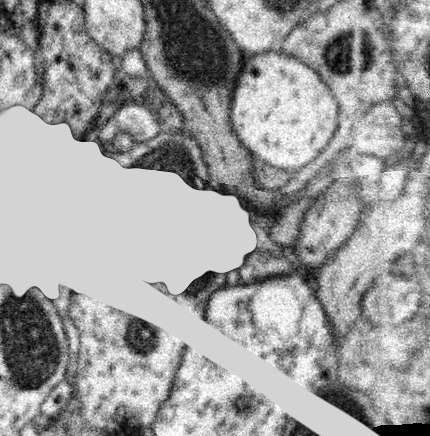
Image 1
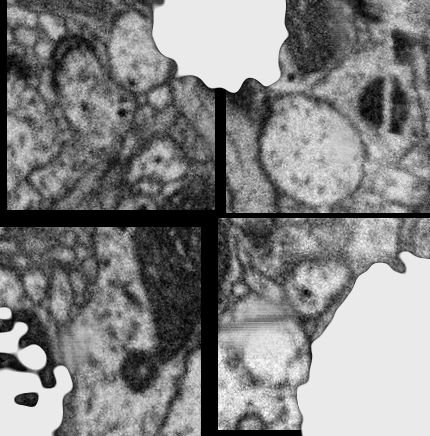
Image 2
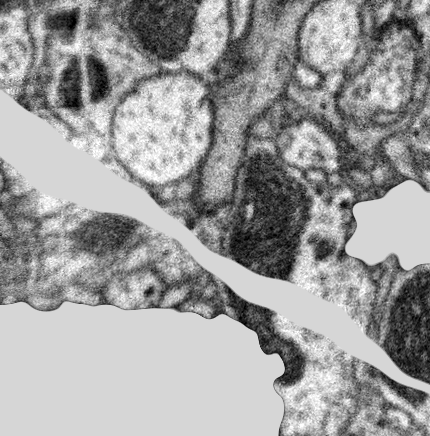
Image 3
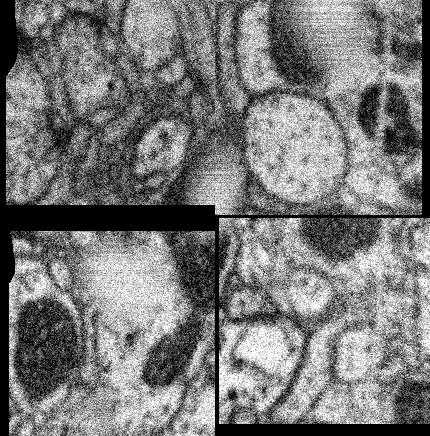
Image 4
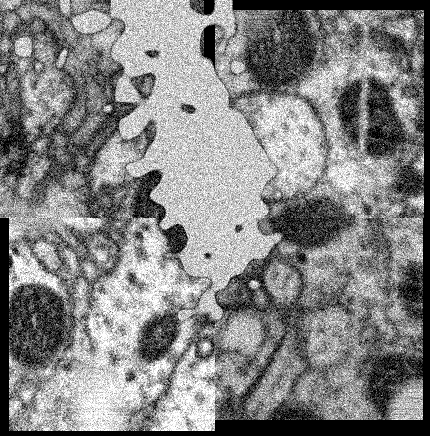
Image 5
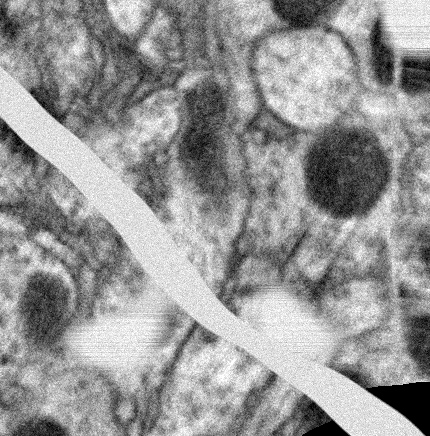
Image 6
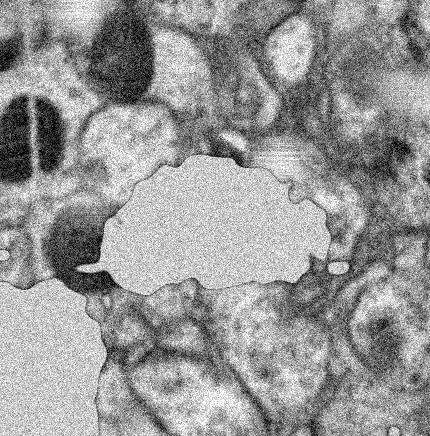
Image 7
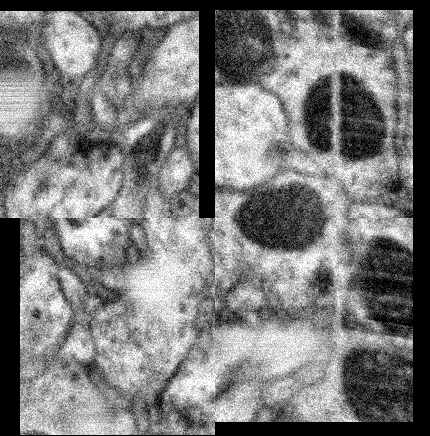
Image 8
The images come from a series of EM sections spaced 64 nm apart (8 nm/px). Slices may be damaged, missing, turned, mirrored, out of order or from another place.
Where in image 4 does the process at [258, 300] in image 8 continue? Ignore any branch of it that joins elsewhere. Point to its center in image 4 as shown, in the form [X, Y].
[311, 295]

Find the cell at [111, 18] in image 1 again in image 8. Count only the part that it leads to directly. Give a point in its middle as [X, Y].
[71, 41]

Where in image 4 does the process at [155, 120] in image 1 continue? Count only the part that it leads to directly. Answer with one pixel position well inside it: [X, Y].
[161, 149]

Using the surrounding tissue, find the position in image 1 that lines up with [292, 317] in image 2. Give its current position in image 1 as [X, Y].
[296, 273]

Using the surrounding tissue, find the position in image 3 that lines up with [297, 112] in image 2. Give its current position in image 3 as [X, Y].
[172, 92]

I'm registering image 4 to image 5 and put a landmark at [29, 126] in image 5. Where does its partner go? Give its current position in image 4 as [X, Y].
[66, 114]

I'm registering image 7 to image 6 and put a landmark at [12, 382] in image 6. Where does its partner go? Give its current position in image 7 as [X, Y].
[419, 410]

